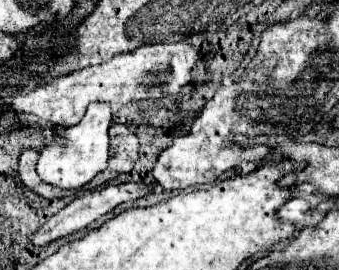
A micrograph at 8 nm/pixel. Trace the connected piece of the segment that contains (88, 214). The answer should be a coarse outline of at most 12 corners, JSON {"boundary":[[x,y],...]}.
{"boundary":[[140,184],[80,194],[30,234],[46,246],[84,230],[118,204],[148,194]]}

